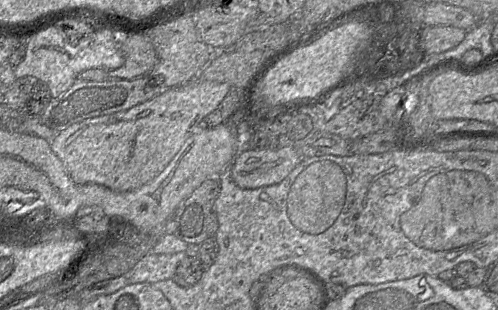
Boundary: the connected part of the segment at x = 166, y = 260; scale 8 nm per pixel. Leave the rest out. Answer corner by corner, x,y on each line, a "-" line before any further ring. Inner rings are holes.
185,252
173,254
148,253
127,274
122,276
128,279
128,284
156,283
161,280
173,279
179,264
185,257

